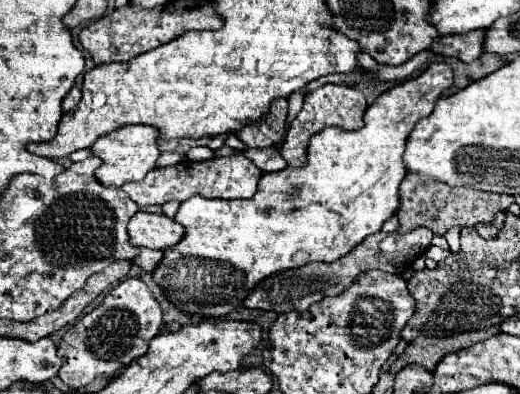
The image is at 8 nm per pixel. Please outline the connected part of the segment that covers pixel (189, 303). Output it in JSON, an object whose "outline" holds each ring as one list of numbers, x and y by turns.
{"outline":[[433,61,429,63,429,67,415,79,409,79,405,83,399,83,395,87,391,87,387,93,379,95,375,99,373,105,367,107,365,111,365,127,359,129,359,131,343,131,343,129,337,129,337,127,327,127,323,129,321,133,315,133,311,137,311,143,309,143,309,163,305,167,287,167,283,171,277,171,277,173,265,173,259,181,259,189,257,193,251,197,251,199,233,199,233,201,225,201,225,199,203,199,199,195,187,199,185,203,179,205,179,211,175,215,175,221,179,221,183,227,185,227,185,237,169,251,165,251,165,257,163,261,159,263,159,267,153,271,153,277,157,281,157,285,161,285,165,291,165,295,169,297,169,301,173,305,177,305,181,311,185,313,201,313,201,315,207,315,207,317,223,317,227,313,231,313,233,309,237,309,241,305,241,301,251,293,251,289,261,281,265,279,267,275,271,273,277,273,277,271,285,271,285,269,293,269,293,267,301,267,305,263,313,263,313,261,325,261,325,263,331,263,343,255,347,255,355,245,359,245,367,235,371,233,377,233,381,231,381,225,393,217,397,211,399,211,399,185,401,181,405,179,407,175,407,167,403,163,403,151,405,151,405,141,411,133,411,129,415,127,415,123,427,115,431,115,433,107,435,107,435,101,443,95,445,89,449,89,453,85,453,71,447,63,443,61]]}

